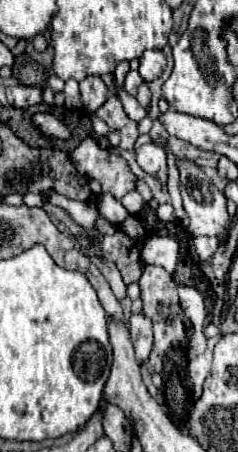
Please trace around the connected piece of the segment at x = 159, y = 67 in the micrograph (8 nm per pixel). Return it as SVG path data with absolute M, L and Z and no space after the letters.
M146 50L140 58L140 74L146 82L152 82L166 68L166 56L160 50Z

